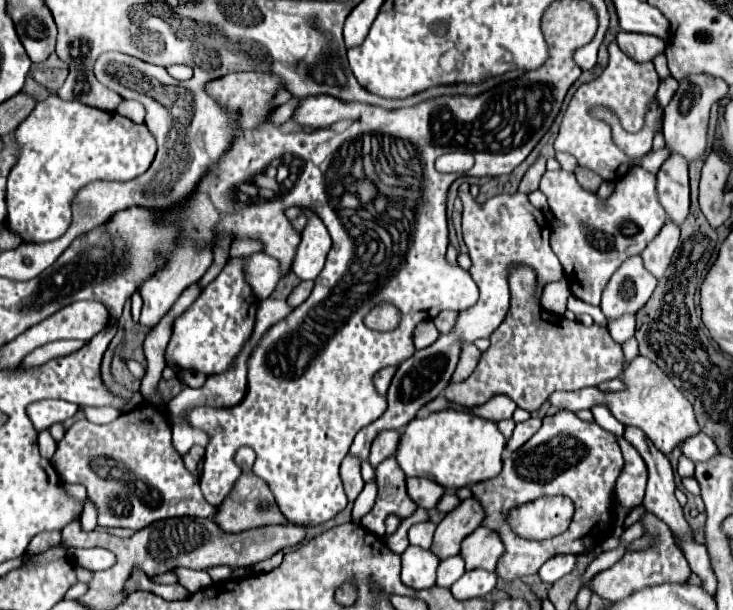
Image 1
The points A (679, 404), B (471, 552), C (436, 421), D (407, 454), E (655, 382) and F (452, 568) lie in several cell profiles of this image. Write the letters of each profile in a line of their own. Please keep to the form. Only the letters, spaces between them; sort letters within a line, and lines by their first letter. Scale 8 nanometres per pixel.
A E
B
C D
F

